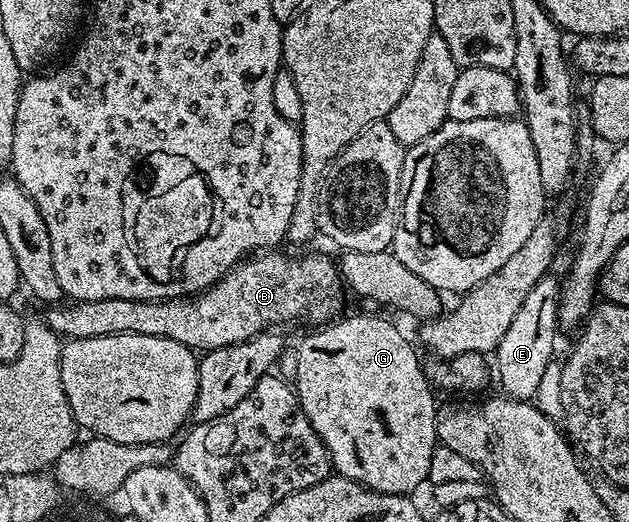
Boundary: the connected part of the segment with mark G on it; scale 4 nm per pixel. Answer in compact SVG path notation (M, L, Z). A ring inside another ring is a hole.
M381 315L359 316L343 316L333 323L323 324L299 343L298 402L326 445L337 476L352 479L375 493L409 495L420 482L427 480L429 464L432 463L436 446L435 390L423 366L422 369L418 366L413 347L392 322L385 321Z

